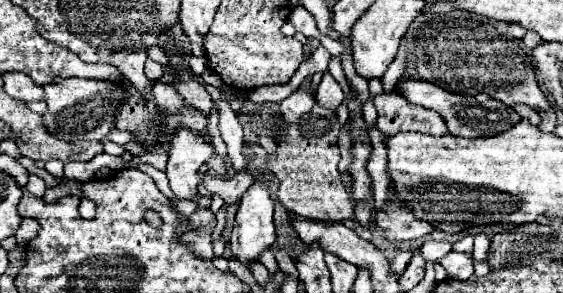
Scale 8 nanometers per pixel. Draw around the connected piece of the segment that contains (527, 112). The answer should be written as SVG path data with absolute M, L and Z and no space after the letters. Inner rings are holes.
M514 105L514 109L516 109L516 113L518 113L522 119L532 121L532 125L540 123L540 115L538 115L532 107L528 107L528 105Z

